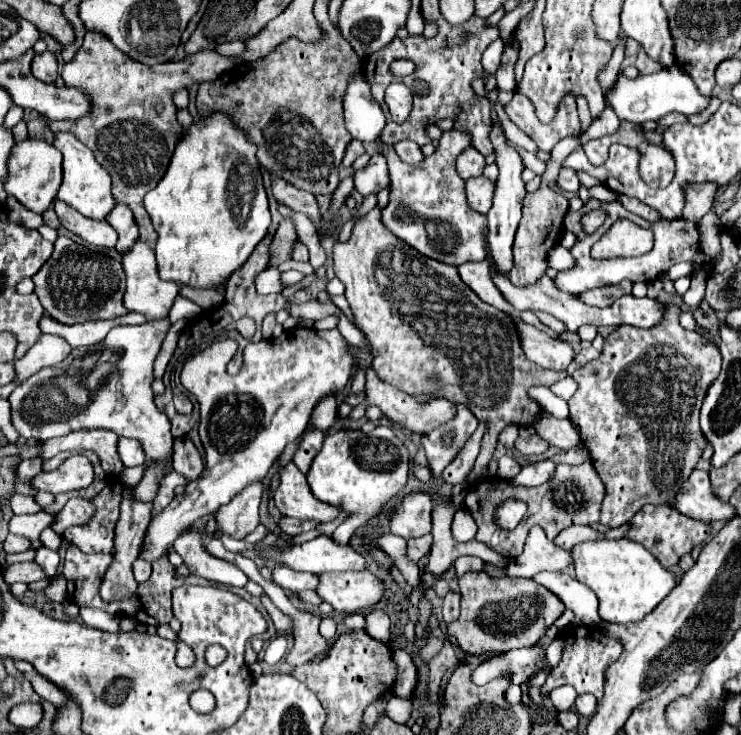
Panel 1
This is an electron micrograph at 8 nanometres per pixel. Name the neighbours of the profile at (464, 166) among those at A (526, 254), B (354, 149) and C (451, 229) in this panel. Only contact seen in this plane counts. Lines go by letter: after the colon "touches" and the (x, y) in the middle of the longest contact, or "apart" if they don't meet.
A: apart
B: apart
C: touches (455, 163)

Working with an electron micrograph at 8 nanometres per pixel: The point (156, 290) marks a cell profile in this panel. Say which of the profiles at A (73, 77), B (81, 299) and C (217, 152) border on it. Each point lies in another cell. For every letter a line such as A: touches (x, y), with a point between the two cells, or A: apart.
A: touches (146, 243)
B: touches (125, 287)
C: touches (158, 272)

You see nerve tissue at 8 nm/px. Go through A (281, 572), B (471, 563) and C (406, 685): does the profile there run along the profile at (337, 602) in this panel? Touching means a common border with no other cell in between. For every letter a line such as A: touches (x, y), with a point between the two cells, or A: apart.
A: touches (318, 582)
B: apart
C: apart

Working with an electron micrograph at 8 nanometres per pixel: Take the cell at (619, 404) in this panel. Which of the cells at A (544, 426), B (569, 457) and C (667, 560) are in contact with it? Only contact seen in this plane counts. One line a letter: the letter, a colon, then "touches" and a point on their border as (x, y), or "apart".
A: touches (575, 428)
B: touches (588, 450)
C: touches (645, 505)

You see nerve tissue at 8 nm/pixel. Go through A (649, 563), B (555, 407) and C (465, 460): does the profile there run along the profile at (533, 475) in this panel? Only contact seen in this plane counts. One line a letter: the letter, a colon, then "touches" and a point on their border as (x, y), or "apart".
A: apart
B: apart
C: apart

